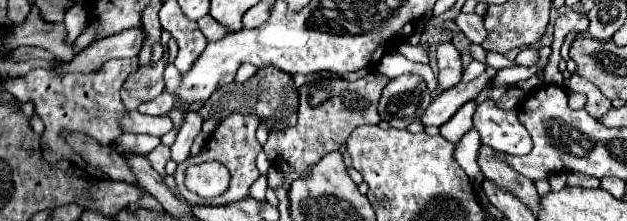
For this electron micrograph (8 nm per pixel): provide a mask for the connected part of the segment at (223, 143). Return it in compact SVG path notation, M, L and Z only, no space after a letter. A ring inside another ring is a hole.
M230 114L230 118L224 118L222 124L214 130L214 134L206 140L206 146L202 148L202 152L198 156L190 156L186 158L186 162L180 162L176 172L174 172L174 178L176 178L176 186L180 190L180 194L186 192L186 186L184 186L184 170L190 166L190 164L200 164L200 162L212 162L212 160L218 160L222 162L230 174L232 174L232 180L230 180L230 188L228 192L222 196L222 198L214 198L210 200L212 204L230 204L230 202L240 202L242 198L248 198L250 196L250 186L256 182L256 178L260 176L258 168L256 168L256 156L258 152L262 150L262 146L258 144L256 140L256 128L260 126L258 118L250 116L250 114Z

